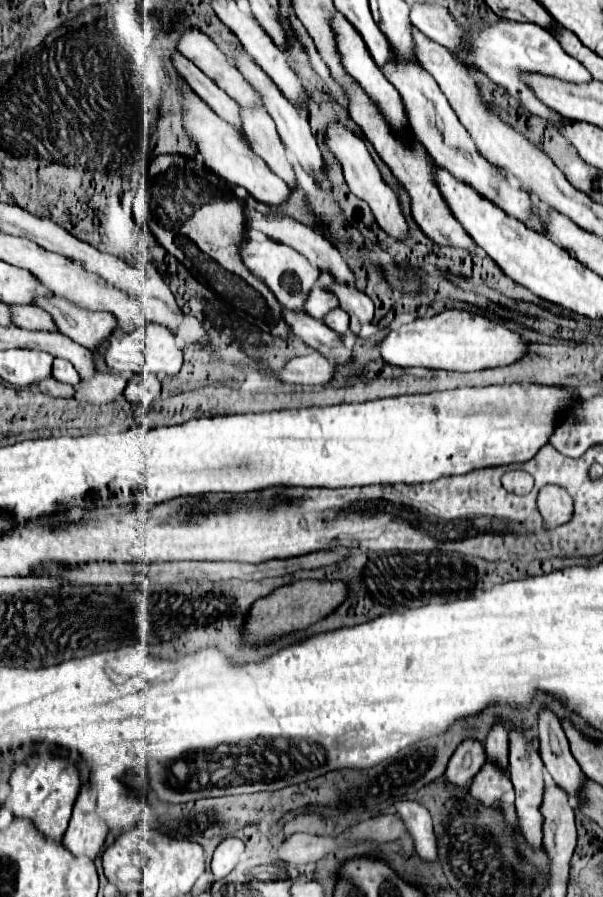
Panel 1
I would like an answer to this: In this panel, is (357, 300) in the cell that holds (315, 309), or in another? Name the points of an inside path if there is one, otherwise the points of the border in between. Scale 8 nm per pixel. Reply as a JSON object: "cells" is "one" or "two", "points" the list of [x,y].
{"cells":"two","points":[[319,281],[322,282],[324,286],[326,286],[326,288],[329,288],[332,292],[335,292],[335,295],[338,295],[340,301],[340,308]]}

